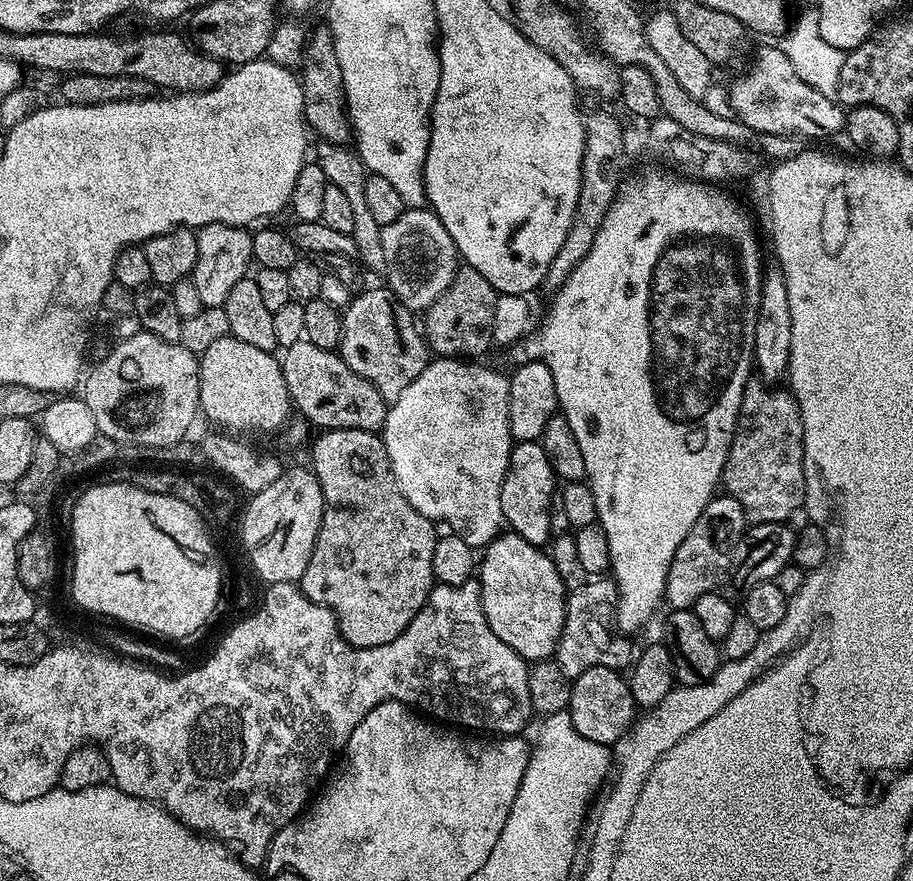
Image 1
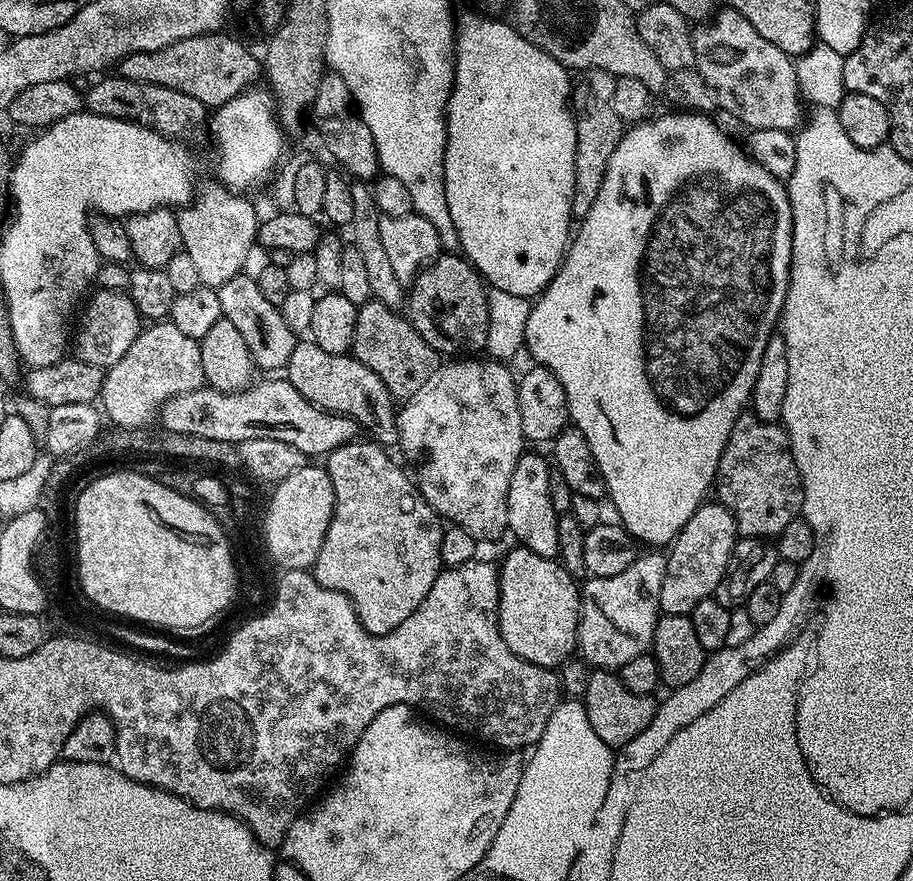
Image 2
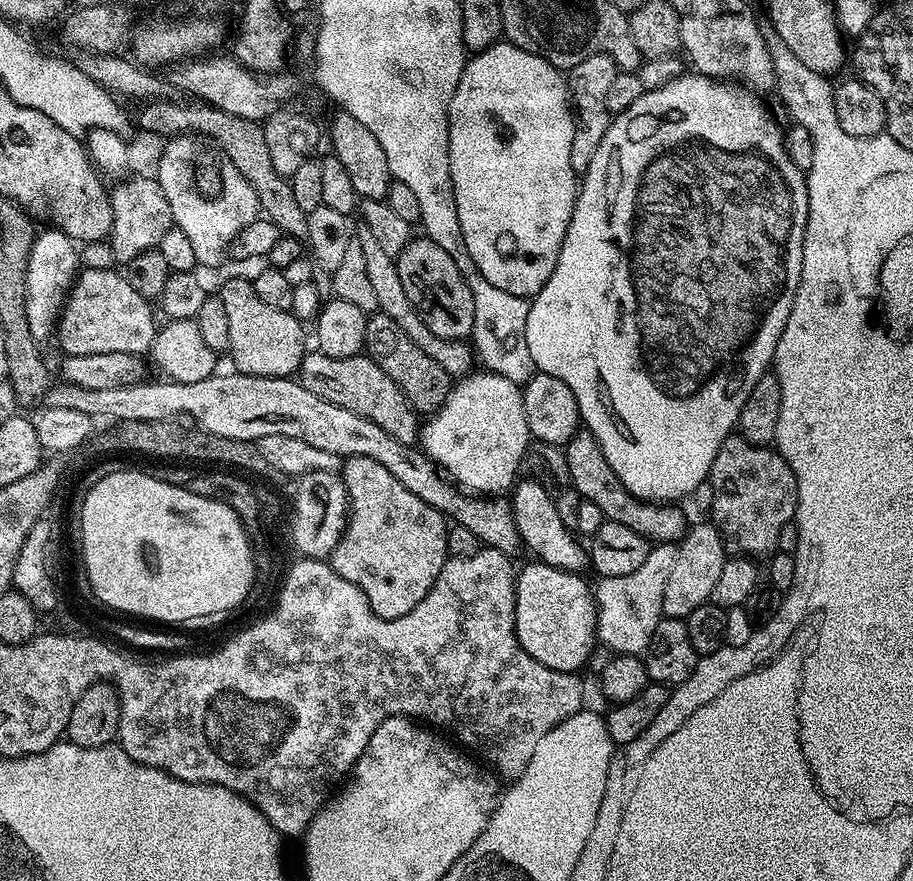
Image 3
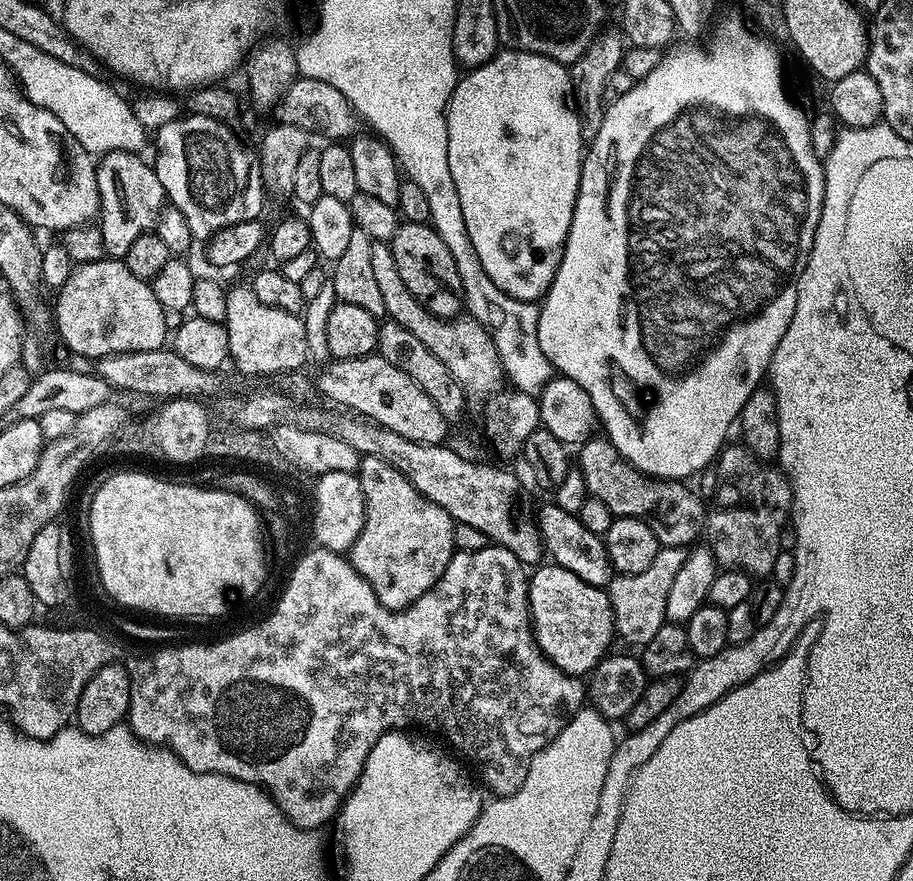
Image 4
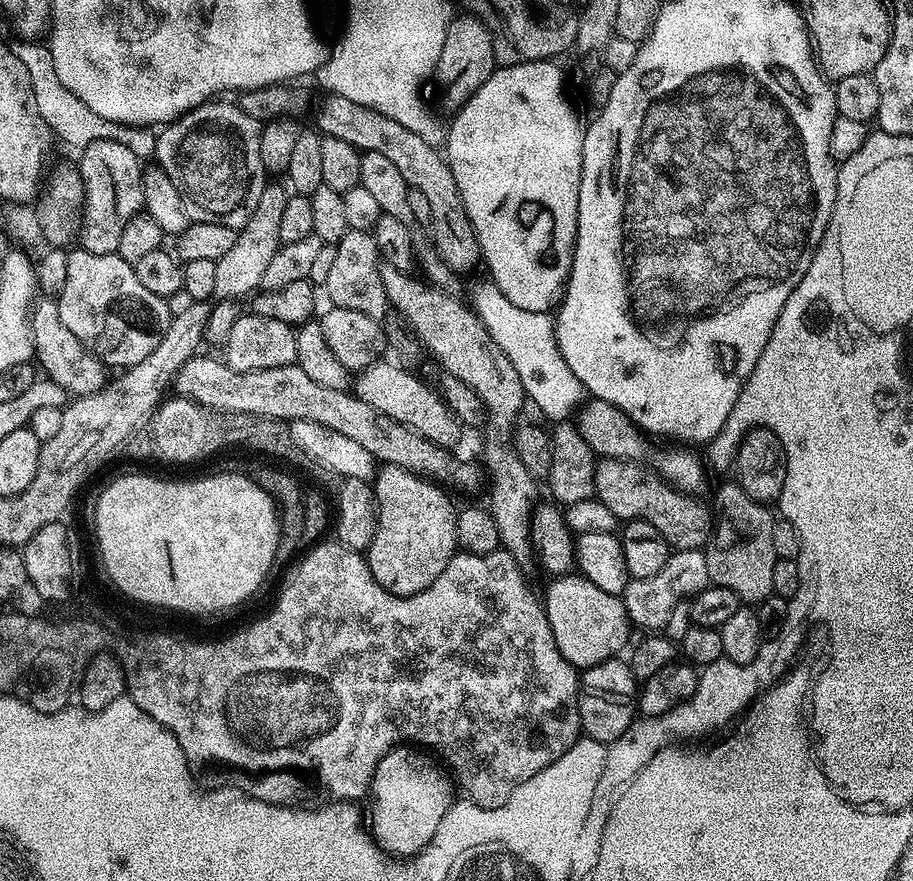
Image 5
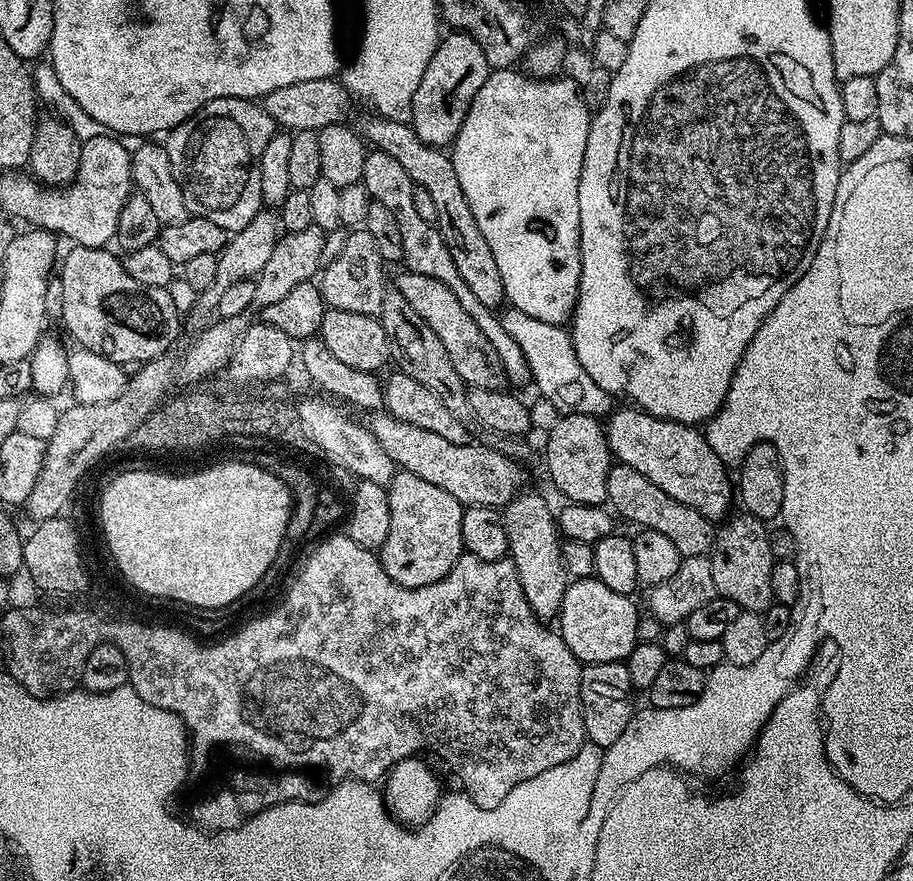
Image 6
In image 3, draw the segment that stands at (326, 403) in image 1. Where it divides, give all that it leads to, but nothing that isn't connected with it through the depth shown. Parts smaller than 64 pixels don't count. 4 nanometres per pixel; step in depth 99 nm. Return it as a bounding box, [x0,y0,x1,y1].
[298,350,422,445]

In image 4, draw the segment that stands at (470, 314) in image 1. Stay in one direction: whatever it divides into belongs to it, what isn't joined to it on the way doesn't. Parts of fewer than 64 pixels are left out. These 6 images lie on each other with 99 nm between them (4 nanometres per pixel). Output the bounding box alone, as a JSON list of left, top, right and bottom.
[390,223,462,318]

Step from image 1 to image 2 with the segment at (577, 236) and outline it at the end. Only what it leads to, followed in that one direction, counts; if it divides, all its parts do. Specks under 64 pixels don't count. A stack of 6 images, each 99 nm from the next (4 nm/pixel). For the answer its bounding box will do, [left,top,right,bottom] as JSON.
[570,68,626,218]

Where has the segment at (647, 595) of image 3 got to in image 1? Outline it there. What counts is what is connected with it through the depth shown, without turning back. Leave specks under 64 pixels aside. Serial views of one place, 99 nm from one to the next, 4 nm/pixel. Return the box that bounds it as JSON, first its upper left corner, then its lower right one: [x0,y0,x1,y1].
[554,578,634,678]

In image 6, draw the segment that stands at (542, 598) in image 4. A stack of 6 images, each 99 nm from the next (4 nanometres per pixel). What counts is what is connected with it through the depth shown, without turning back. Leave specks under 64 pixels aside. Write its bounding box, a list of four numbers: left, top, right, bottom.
[558,580,641,665]

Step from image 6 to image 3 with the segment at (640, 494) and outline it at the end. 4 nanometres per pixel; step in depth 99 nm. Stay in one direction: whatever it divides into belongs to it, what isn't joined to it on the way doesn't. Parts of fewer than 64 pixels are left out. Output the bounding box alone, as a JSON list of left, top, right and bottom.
[563,430,690,542]

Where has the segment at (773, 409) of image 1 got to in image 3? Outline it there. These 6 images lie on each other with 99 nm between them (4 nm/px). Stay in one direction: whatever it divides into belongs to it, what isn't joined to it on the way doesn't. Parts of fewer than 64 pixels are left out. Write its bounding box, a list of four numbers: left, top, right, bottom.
[711,436,796,558]

